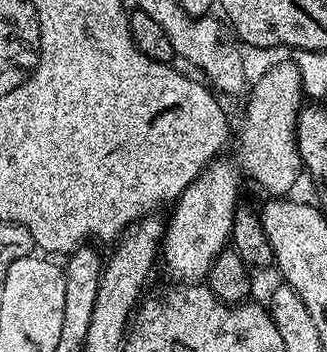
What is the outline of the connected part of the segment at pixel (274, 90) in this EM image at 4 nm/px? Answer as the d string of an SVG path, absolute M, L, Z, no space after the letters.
M293 62L276 63L269 71L261 73L256 84L251 84L247 97L248 109L240 127L236 159L254 182L272 191L268 193L291 192L288 190L299 181L300 171L302 175L300 147L296 143L296 122L306 99L302 77Z

